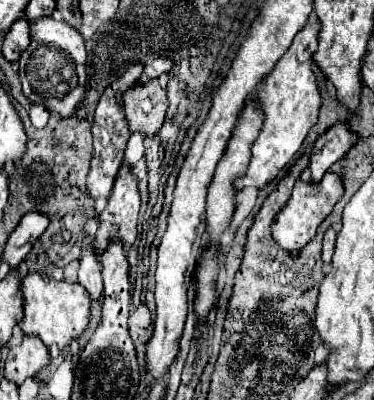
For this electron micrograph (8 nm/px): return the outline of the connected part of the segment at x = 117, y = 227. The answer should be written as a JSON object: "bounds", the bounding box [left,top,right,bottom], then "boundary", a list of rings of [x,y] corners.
{"bounds":[94,164,140,252],"boundary":[[[128,164],[118,172],[118,182],[114,184],[108,206],[100,212],[100,228],[94,236],[94,248],[104,252],[112,240],[122,240],[124,244],[134,244],[136,222],[140,212],[140,192],[138,178],[132,174]]]}

